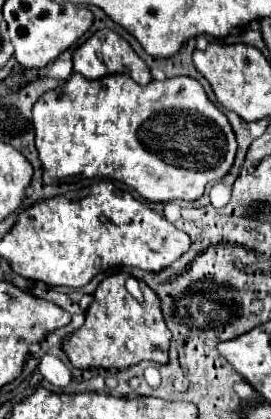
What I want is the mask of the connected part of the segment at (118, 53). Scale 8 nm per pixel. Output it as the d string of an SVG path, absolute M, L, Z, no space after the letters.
M108 28L94 32L82 46L78 46L72 60L76 72L58 88L42 94L32 108L32 124L36 134L34 142L44 168L44 184L56 184L58 180L76 176L100 176L124 182L148 202L192 202L204 194L208 182L220 180L230 170L236 156L236 136L228 118L208 100L198 80L188 76L166 78L164 82L152 80L144 60L122 36Z

